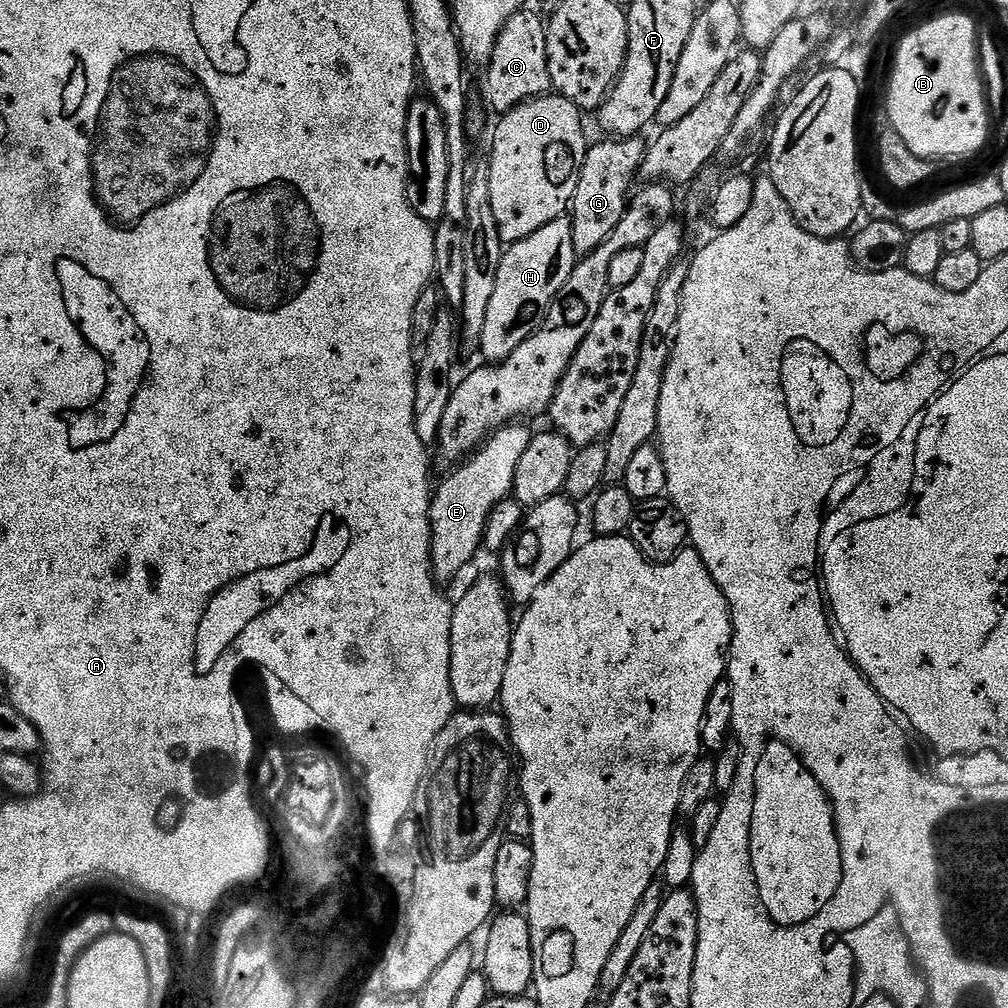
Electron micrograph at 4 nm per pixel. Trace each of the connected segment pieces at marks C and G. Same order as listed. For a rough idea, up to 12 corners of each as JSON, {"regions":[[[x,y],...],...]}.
{"regions":[[[535,11],[502,26],[484,76],[496,114],[552,88]],[[640,136],[584,156],[570,205],[577,257],[618,226],[644,164]]]}

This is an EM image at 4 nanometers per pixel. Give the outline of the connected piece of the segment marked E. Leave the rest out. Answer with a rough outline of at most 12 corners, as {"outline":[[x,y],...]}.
{"outline":[[493,432],[435,485],[432,574],[452,580],[512,496],[534,432]]}

